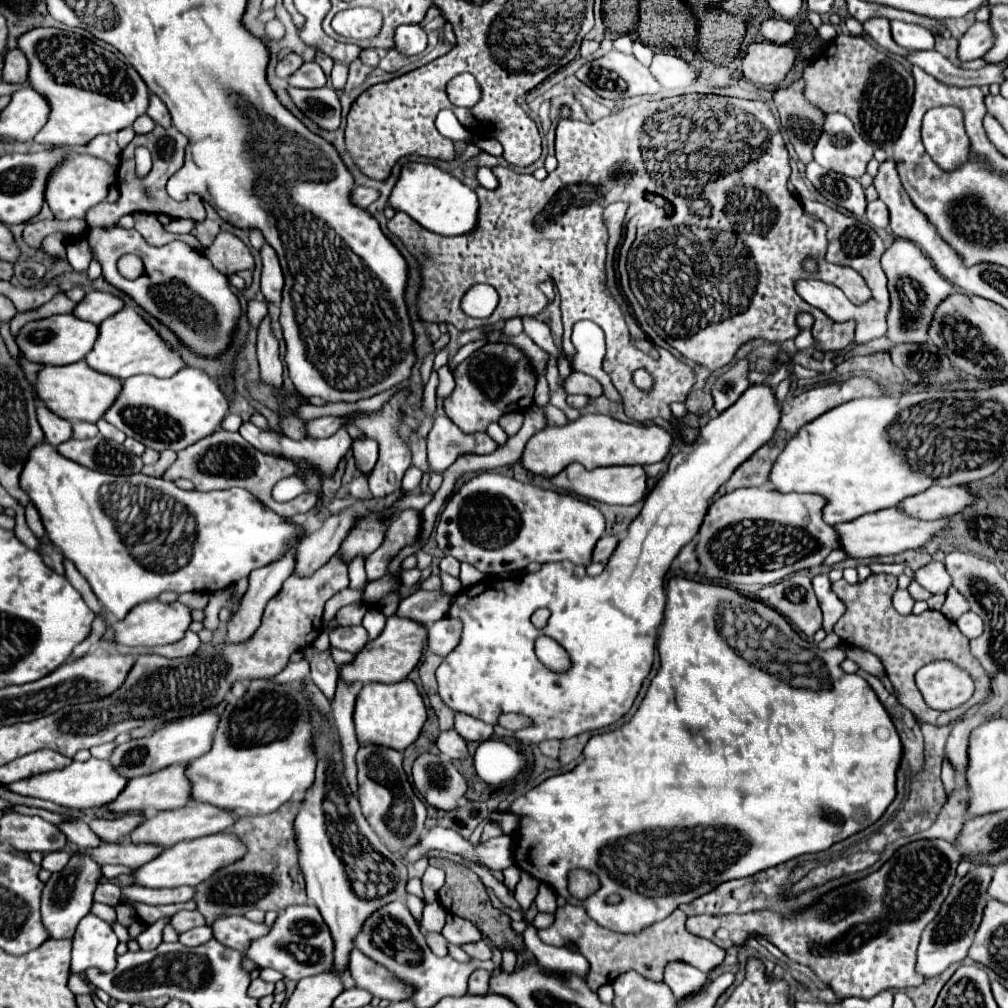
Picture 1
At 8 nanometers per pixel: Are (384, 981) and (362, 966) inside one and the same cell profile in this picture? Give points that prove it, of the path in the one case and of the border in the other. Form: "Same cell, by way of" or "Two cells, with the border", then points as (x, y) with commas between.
Same cell, by way of (366, 978)

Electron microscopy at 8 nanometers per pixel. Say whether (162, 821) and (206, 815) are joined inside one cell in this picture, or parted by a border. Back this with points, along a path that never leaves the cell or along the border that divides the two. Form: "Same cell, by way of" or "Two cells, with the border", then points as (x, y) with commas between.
Same cell, by way of (184, 820)

